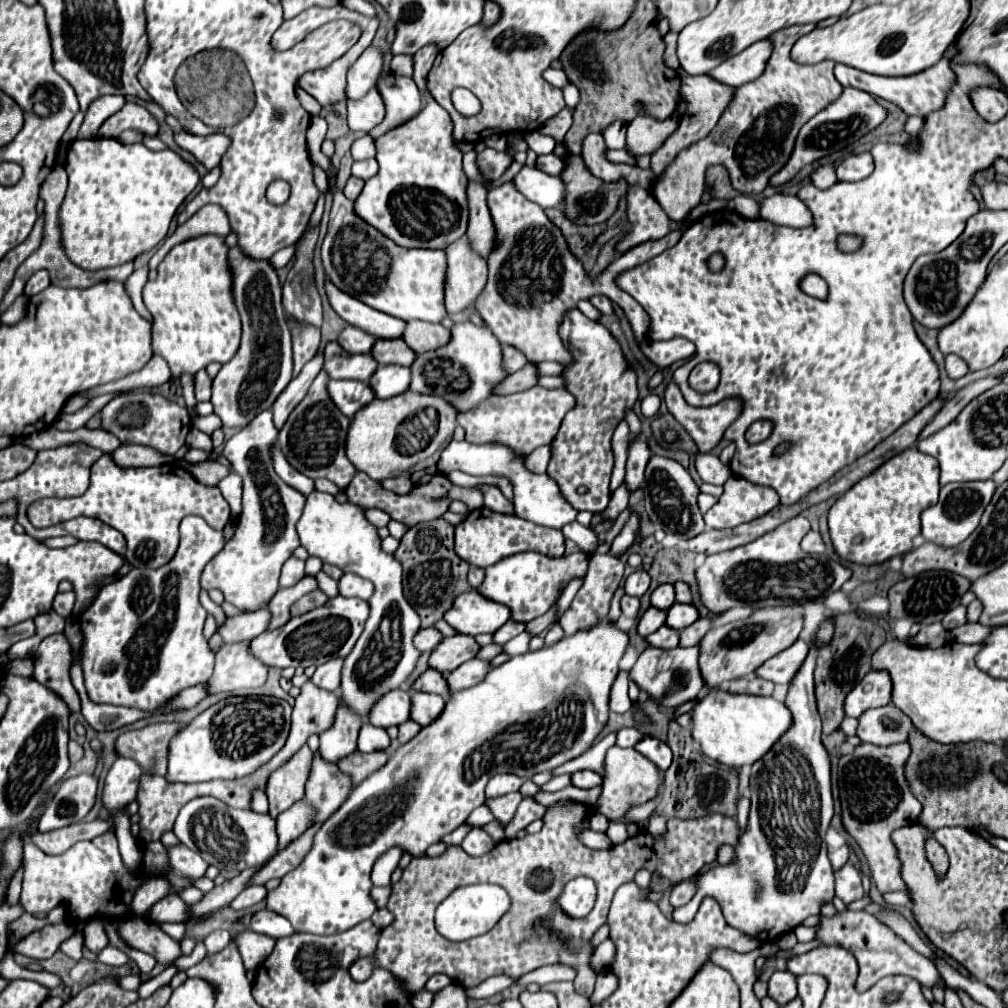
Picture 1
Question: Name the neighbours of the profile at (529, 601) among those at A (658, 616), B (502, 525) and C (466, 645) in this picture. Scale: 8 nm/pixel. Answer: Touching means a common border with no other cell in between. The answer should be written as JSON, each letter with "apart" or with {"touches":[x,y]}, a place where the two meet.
{"A":"apart","B":{"touches":[524,552]},"C":"apart"}

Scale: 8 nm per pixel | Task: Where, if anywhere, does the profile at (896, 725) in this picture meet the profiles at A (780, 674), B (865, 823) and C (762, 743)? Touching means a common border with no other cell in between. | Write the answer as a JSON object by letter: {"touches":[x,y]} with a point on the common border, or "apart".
{"A":"apart","B":{"touches":[884,745]},"C":"apart"}

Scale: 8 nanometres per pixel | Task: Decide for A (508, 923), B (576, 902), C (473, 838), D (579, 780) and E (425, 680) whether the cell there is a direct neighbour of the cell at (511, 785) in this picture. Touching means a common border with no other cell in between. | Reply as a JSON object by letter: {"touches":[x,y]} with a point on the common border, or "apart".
{"A":"apart","B":"apart","C":"apart","D":"apart","E":"apart"}

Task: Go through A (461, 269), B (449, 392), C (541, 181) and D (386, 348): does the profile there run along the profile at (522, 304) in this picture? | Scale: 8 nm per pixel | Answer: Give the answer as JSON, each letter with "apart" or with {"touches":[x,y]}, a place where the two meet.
{"A":{"touches":[484,284]},"B":{"touches":[494,334]},"C":{"touches":[525,197]},"D":"apart"}

